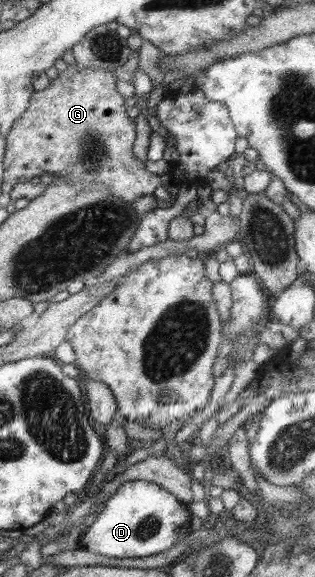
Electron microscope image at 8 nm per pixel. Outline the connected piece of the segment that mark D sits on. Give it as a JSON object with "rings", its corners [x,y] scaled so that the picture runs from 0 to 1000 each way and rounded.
{"rings":[[[460,832],[390,835],[330,870],[321,887],[251,932],[251,950],[343,967],[448,967],[530,953],[556,932],[587,924],[581,908],[600,884],[508,842]]]}

